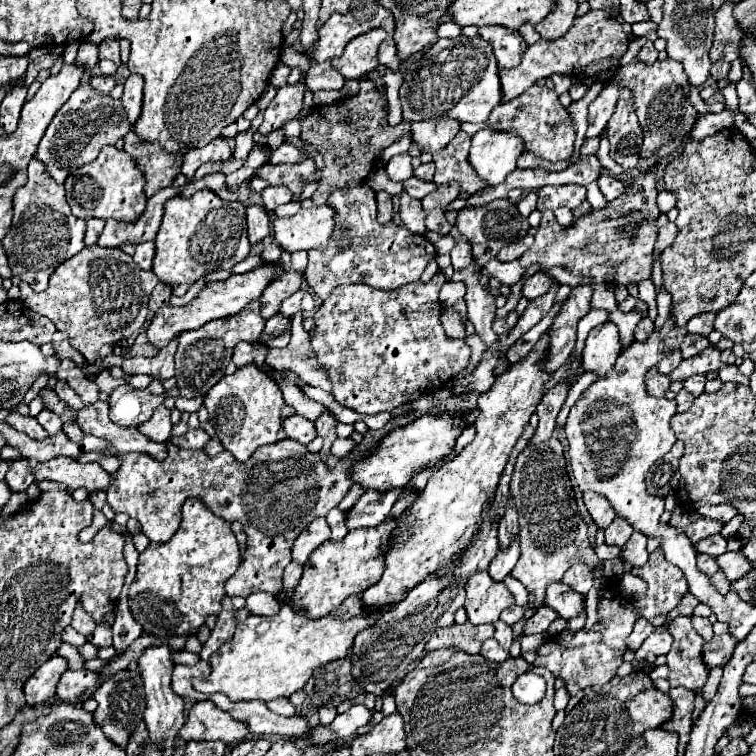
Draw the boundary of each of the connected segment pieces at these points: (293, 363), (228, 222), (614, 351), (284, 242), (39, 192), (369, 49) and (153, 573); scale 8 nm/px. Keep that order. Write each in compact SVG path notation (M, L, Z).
M303 311L297 312L291 321L291 341L287 347L283 349L269 349L267 355L267 365L271 365L273 369L291 369L293 373L297 373L307 385L311 387L319 387L327 393L331 393L333 385L327 377L327 371L319 365L317 355L311 347L311 339L309 333L303 329Z
M197 191L189 199L173 197L165 203L163 223L159 227L157 253L153 259L153 273L161 283L171 285L173 295L185 295L191 283L213 273L229 271L239 261L243 261L249 251L247 223L245 223L245 205L239 201L221 201L213 191Z
M607 321L589 331L581 363L585 371L593 371L597 375L605 375L621 353L619 329L615 323Z
M327 205L301 209L293 217L275 219L271 223L275 241L287 253L327 247L333 225L335 225L333 209L327 207Z
M37 159L29 163L29 181L15 193L13 199L13 227L3 239L3 247L9 257L9 267L13 275L29 283L35 291L45 291L51 273L67 259L77 255L85 243L85 221L75 217L69 209L65 187L53 183L49 173Z
M381 27L355 37L347 47L341 57L335 57L331 63L337 71L343 73L345 79L359 79L371 69L379 65L377 59L377 47L385 41L385 31Z
M199 499L183 503L183 519L167 543L149 545L137 563L137 575L129 587L129 609L143 631L161 639L189 635L209 615L219 615L225 597L225 583L241 563L239 543L231 525L213 515Z

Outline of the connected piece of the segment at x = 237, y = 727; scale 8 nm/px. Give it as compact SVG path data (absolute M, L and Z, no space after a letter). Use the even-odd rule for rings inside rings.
M213 701L195 703L179 731L179 737L185 741L225 741L231 747L245 741L247 735L249 727L243 721L235 721Z

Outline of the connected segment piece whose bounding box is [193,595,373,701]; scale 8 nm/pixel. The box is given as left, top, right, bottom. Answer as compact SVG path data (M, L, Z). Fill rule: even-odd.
M359 595L347 597L335 611L317 621L295 613L289 603L283 603L281 611L273 617L251 615L245 621L239 621L233 639L223 643L219 651L211 655L211 675L201 681L195 679L193 689L207 695L223 693L231 701L271 701L277 697L291 697L305 687L317 667L331 663L333 659L343 659L353 645L355 635L371 625L373 619L365 619Z

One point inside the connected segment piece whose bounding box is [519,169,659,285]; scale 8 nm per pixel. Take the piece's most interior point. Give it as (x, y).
(614, 245)

